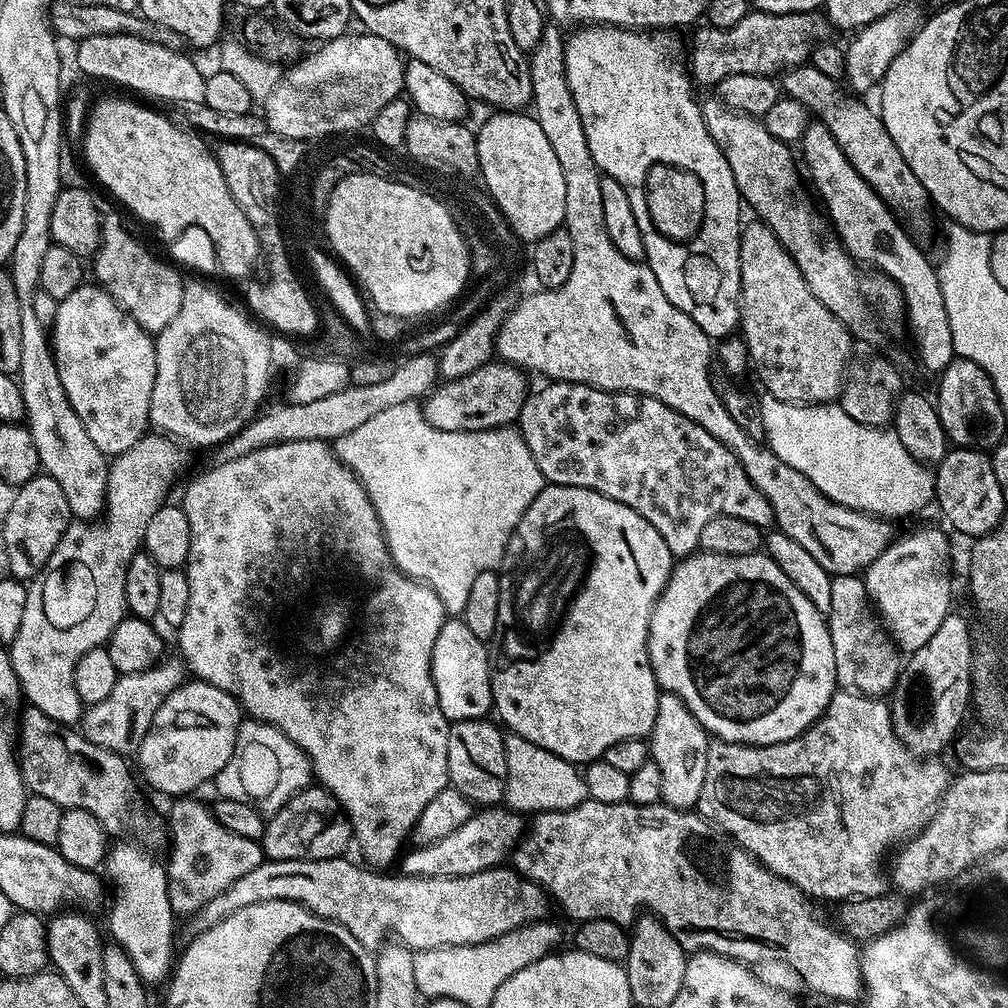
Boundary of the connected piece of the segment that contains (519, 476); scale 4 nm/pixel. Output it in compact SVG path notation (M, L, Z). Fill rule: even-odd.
M409 402L402 406L390 406L390 410L382 410L382 414L374 414L374 418L370 418L370 422L362 422L362 426L358 426L358 430L350 430L350 434L335 440L334 451L336 457L355 474L360 480L360 485L366 490L366 494L380 519L384 540L388 543L388 553L391 554L396 567L407 574L411 580L418 580L427 588L432 588L434 594L442 602L445 613L460 614L463 613L466 606L466 597L470 594L470 586L474 582L474 578L478 578L478 574L483 572L493 571L503 561L504 551L512 536L512 531L526 514L530 502L534 502L534 498L538 498L538 494L545 488L546 481L540 468L534 462L524 437L515 427L491 428L481 432L438 430L436 427L430 426L430 422L424 420L425 413L422 411L421 405L420 408L418 405L419 403Z

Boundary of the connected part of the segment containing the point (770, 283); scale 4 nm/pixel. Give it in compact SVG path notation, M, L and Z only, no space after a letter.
M755 222L756 224L745 223L740 234L740 322L739 327L742 329L743 339L747 343L748 355L753 361L764 364L764 368L768 372L777 372L778 375L784 376L788 372L788 384L776 384L770 388L770 395L779 400L788 400L791 404L826 404L835 401L840 394L840 386L844 382L844 373L850 363L850 357L853 355L852 344L853 337L847 328L838 318L834 318L834 314L830 314L830 310L826 310L826 306L822 306L822 302L818 302L818 298L814 298L814 294L810 290L810 286L806 286L804 275L798 270L798 266L794 262L794 258L780 244L780 239L776 237L771 228L763 222Z

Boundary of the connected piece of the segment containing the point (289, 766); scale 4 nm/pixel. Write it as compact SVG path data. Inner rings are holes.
M244 722L236 736L234 754L230 754L230 762L226 762L226 766L222 766L217 774L214 787L217 797L255 804L261 813L271 814L295 792L309 787L313 780L312 763L308 761L307 754L286 733L273 724Z

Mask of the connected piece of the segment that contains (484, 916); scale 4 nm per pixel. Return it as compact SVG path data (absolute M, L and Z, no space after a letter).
M337 858L335 860L269 860L265 859L263 864L254 866L254 870L250 870L250 874L242 874L242 878L237 878L227 890L222 890L222 894L218 894L211 900L206 902L206 906L202 906L202 910L198 910L193 916L187 917L184 928L185 937L191 938L202 934L206 930L210 930L210 926L218 926L218 922L222 922L230 914L234 914L238 910L246 910L246 906L254 906L262 902L274 902L275 900L289 900L295 904L300 904L303 908L310 909L316 916L321 916L327 920L334 921L335 924L341 924L346 930L350 930L350 934L354 934L354 938L358 938L358 942L362 942L362 946L366 946L370 950L376 950L385 943L386 938L393 932L395 939L399 943L412 949L413 953L430 950L431 948L444 947L458 947L466 946L467 944L485 943L487 940L492 940L496 936L504 935L508 931L515 928L522 927L524 924L534 923L536 921L543 921L549 914L548 904L550 908L550 900L543 888L532 880L527 880L525 876L520 875L519 872L513 870L508 866L497 866L494 868L487 868L478 874L470 874L469 876L451 876L450 878L426 878L425 876L405 876L403 874L395 874L396 876L384 876L388 874L381 874L379 871L373 870L368 866L361 866L359 863L351 864L348 858Z

